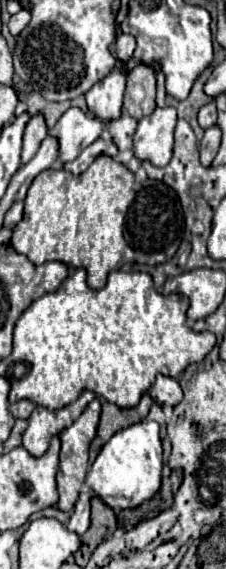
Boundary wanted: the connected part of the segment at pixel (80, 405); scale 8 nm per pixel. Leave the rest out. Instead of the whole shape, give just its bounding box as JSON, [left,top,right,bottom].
[22,390,96,456]

